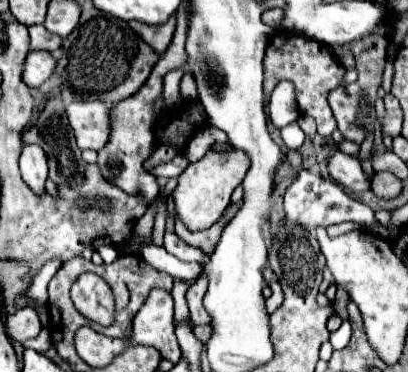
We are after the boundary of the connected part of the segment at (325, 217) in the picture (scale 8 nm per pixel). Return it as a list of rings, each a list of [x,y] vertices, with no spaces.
[[[301,171],[299,177],[291,183],[291,187],[285,193],[285,217],[291,225],[301,225],[307,231],[313,231],[317,227],[327,227],[333,223],[353,221],[363,227],[371,227],[377,223],[375,211],[369,205],[363,205],[349,197],[337,183],[327,181],[319,175],[313,175],[309,171]]]

